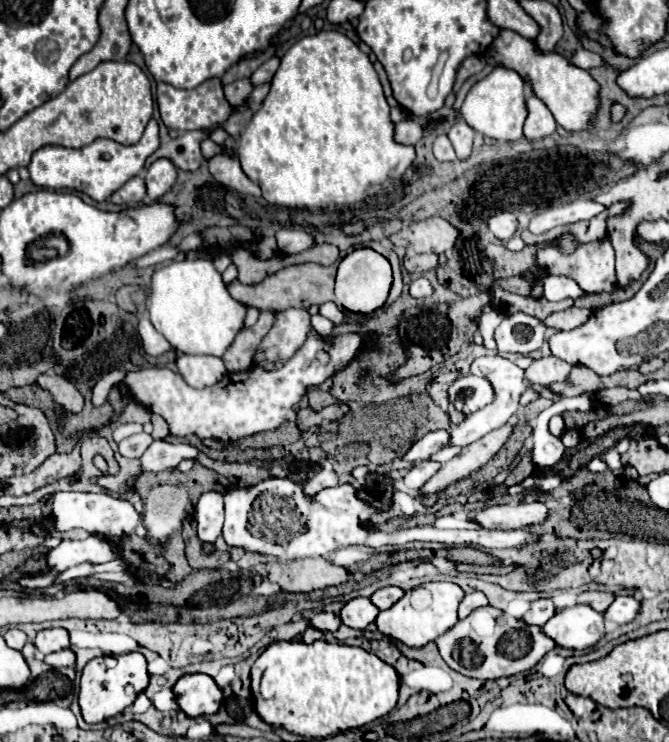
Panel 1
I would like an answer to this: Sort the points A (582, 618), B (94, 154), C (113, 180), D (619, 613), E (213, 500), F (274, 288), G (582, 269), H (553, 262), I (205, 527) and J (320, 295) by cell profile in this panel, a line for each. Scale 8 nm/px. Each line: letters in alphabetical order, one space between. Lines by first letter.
A
B C
D
E I
F J
G H

